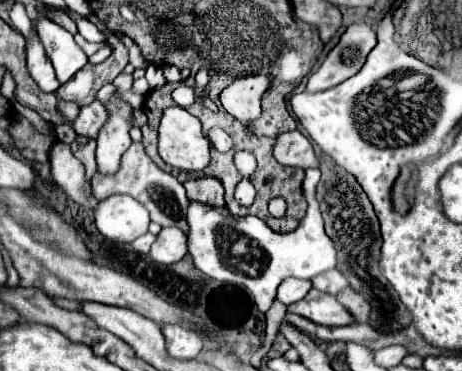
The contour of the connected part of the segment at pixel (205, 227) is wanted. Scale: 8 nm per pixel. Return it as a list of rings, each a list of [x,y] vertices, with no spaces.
[[[319,169],[305,171],[305,199],[309,203],[307,215],[299,223],[299,227],[291,233],[275,233],[267,227],[259,217],[233,217],[227,211],[213,209],[209,205],[191,201],[187,211],[189,221],[189,255],[199,271],[217,279],[221,283],[245,285],[259,307],[261,313],[267,313],[275,301],[275,291],[279,283],[287,277],[297,279],[313,279],[337,265],[337,251],[331,239],[323,229],[323,217],[319,211],[319,203],[315,199],[315,187],[319,183]]]

